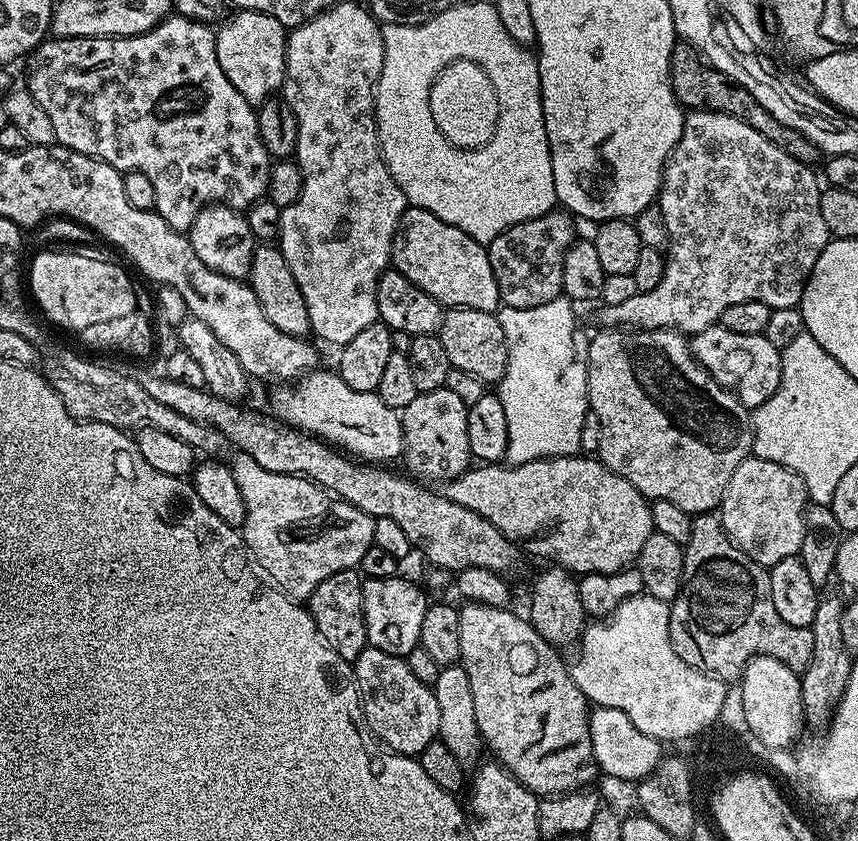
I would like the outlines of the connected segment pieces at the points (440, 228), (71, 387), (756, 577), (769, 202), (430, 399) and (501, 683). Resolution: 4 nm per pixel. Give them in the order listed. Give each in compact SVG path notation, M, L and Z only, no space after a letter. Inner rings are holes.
M409 206L404 210L400 228L396 231L394 268L410 278L418 290L426 290L426 294L430 294L430 298L434 298L445 309L469 308L495 313L501 307L498 282L494 278L494 270L490 270L487 247L470 238L470 234L458 230L458 226L450 226L450 222L442 222L442 218L421 208Z
M68 352L65 356L49 358L46 379L62 398L64 409L76 420L93 420L125 430L139 430L145 426L164 430L174 434L174 438L182 438L182 442L208 458L220 458L224 451L229 451L230 443L219 430L186 418L185 415L170 410L170 406L154 402L154 398L150 398L150 394L142 390L133 375L123 376L104 364L95 364L92 360L83 360L82 357Z
M716 512L692 516L690 538L683 549L684 585L671 601L668 623L678 658L725 682L739 681L744 667L756 656L778 658L800 674L814 654L811 628L789 626L778 618L770 599L768 569L734 546Z
M703 110L689 111L684 118L682 138L676 143L674 150L668 155L668 159L664 161L664 177L660 179L658 207L668 235L662 282L658 282L658 286L654 286L654 290L637 292L634 298L630 298L626 302L618 302L618 306L604 304L600 312L600 320L604 323L601 325L605 329L619 328L621 330L671 328L681 334L695 334L717 323L720 315L730 306L738 306L738 302L762 302L770 309L797 307L804 293L804 284L807 282L809 274L814 270L814 262L818 262L818 254L822 254L822 250L828 245L830 239L826 230L826 221L822 219L820 213L822 184L818 176L818 181L816 181L816 176L812 172L815 171L809 165L790 158L790 154L786 154L786 150L778 150L778 146L774 146L774 142L762 138L762 134L758 134L758 130L754 130L754 126L746 126L746 122L742 122L730 114Z
M447 386L433 392L417 394L414 402L410 402L410 406L402 409L400 417L400 425L404 431L402 464L413 472L411 475L417 481L447 482L468 471L473 455L470 450L470 434L466 434L467 421L468 405Z
M461 603L458 608L460 621L458 622L458 646L460 647L459 664L466 670L466 678L470 678L470 694L474 694L474 718L478 718L478 730L481 741L493 752L495 759L506 769L512 777L526 790L530 790L538 798L551 798L554 796L566 796L569 792L579 792L587 789L588 784L595 776L598 776L596 759L592 753L592 735L590 734L590 701L578 690L574 682L569 665L559 656L557 649L548 641L537 634L533 626L523 615L515 616L508 608L495 608L494 606L482 606L481 604Z

